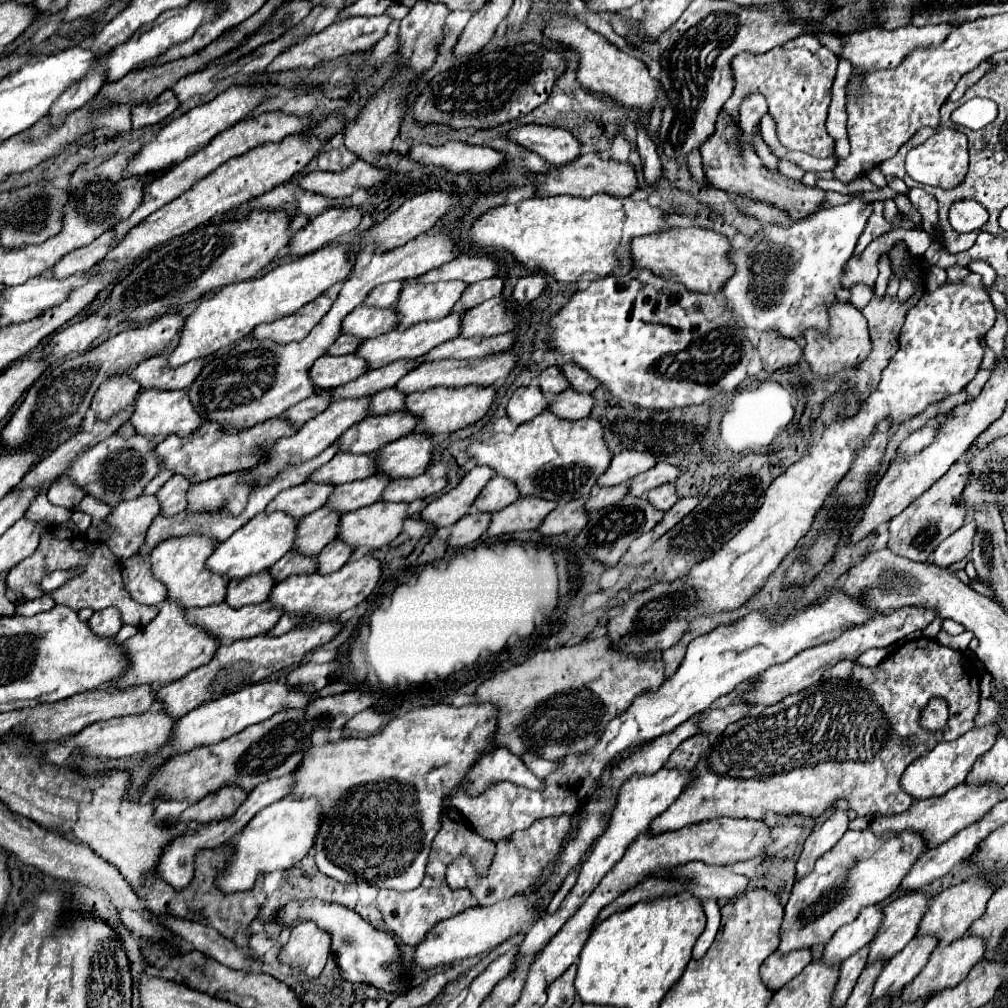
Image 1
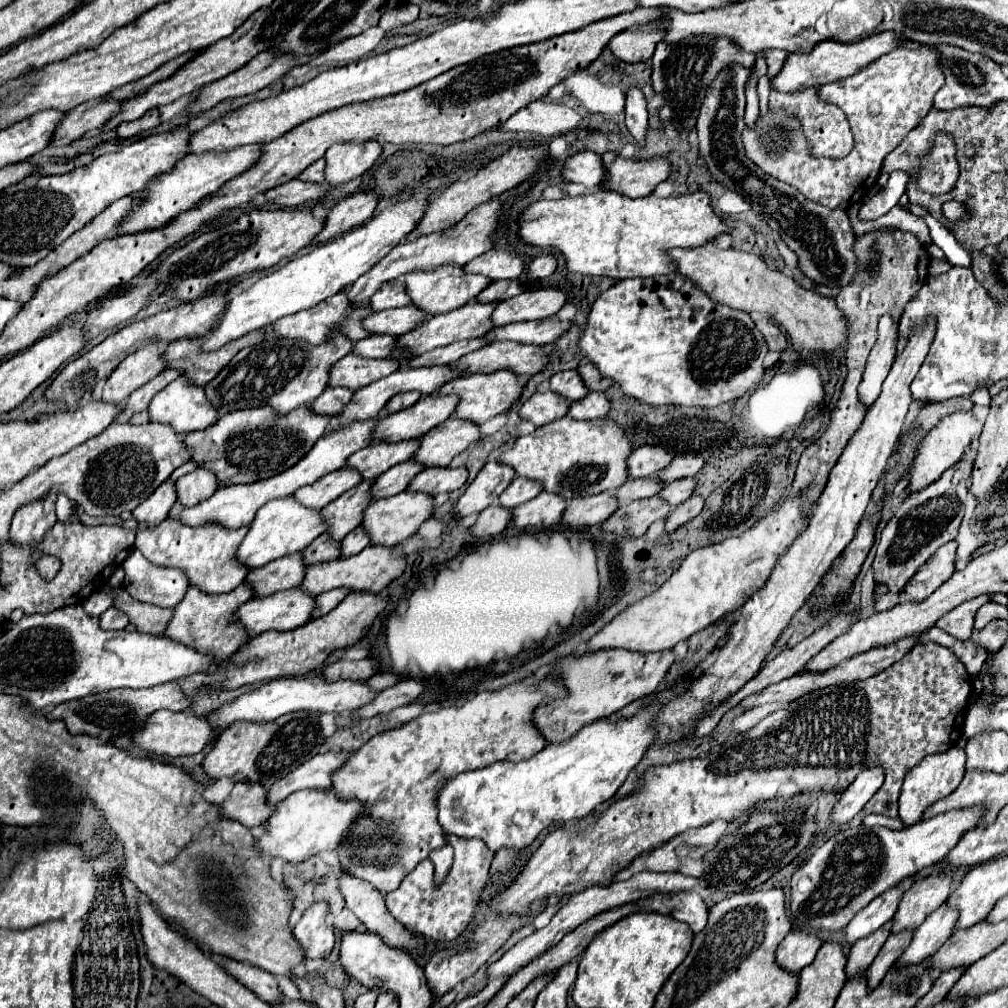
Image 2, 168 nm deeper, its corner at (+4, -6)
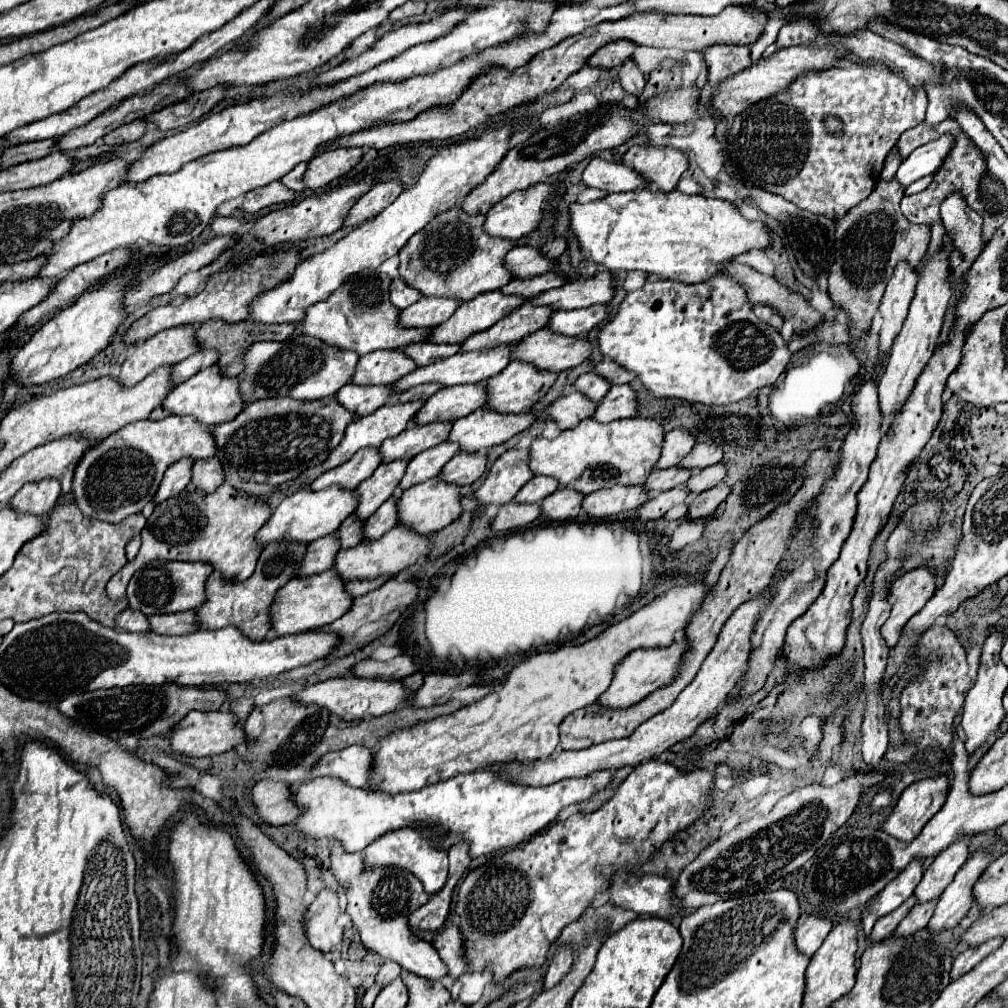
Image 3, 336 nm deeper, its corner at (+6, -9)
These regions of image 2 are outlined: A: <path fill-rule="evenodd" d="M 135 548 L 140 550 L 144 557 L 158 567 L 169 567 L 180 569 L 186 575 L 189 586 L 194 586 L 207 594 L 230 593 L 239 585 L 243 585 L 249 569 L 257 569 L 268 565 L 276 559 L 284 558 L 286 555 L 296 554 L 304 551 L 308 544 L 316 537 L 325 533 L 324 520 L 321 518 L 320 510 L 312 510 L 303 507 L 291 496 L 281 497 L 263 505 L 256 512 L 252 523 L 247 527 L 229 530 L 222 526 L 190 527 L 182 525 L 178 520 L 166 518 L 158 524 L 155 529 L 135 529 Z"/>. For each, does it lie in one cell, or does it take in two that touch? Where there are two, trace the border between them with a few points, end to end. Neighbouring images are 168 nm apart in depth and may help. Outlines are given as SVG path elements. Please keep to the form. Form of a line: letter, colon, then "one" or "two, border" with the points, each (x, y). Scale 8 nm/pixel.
A: two, border (247, 527), (234, 555), (245, 567), (249, 568)

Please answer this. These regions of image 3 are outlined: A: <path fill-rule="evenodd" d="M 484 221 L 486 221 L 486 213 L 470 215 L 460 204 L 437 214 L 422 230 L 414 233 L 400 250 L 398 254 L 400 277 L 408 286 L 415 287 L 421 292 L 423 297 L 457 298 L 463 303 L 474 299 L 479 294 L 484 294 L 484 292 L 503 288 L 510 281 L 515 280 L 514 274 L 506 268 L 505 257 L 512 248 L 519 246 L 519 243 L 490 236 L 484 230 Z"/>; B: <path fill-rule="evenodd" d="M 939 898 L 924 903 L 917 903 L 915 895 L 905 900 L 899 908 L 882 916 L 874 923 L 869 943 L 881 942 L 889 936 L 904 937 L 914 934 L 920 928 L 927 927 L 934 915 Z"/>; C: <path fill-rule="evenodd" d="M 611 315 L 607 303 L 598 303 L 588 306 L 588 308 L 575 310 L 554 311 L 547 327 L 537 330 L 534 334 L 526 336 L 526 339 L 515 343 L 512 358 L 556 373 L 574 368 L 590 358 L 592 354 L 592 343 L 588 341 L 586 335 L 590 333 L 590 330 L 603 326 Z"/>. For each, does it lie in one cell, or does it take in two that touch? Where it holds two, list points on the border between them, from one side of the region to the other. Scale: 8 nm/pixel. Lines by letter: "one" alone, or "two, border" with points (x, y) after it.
A: one
B: two, border (916, 902), (897, 924), (893, 934)
C: two, border (547, 327), (566, 335), (580, 334), (585, 336)

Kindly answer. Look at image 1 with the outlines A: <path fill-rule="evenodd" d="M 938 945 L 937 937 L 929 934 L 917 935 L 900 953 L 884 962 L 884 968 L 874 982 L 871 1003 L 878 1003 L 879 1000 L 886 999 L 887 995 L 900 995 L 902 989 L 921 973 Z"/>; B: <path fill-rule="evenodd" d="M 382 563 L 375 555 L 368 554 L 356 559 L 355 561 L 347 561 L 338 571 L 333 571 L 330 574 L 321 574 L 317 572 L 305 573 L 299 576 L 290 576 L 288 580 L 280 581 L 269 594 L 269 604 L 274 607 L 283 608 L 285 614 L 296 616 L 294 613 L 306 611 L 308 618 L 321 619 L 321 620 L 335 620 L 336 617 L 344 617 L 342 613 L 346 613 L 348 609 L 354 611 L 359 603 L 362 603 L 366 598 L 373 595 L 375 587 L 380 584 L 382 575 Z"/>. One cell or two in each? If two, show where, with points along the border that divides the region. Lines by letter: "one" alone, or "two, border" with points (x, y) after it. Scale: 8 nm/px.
A: one
B: one

